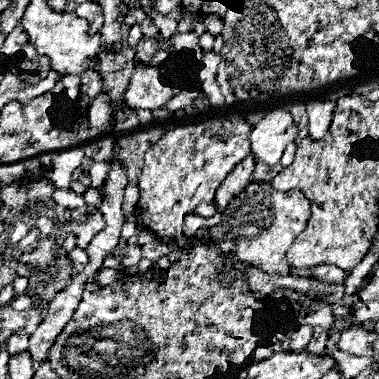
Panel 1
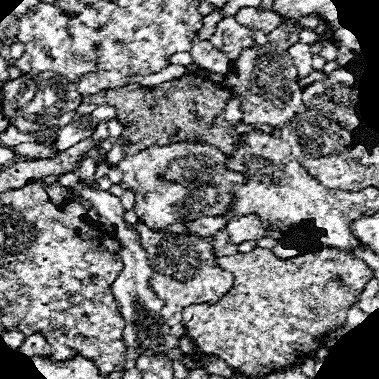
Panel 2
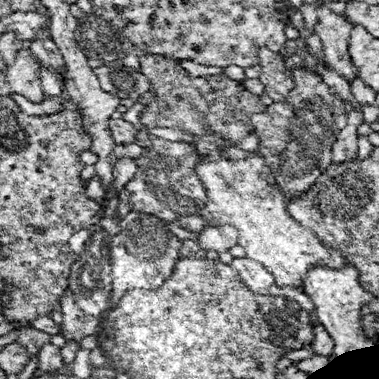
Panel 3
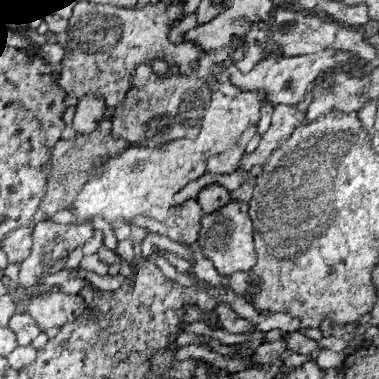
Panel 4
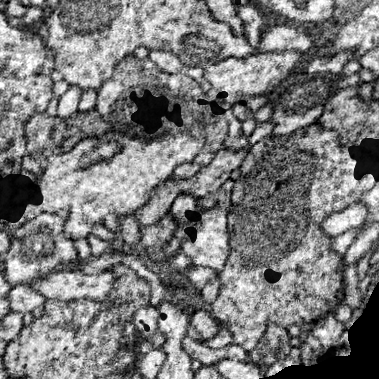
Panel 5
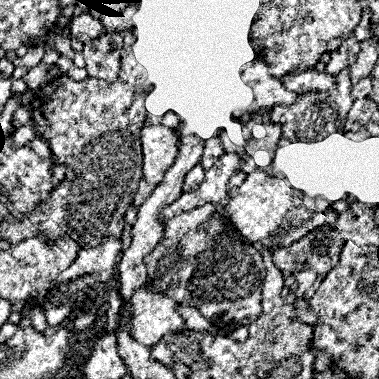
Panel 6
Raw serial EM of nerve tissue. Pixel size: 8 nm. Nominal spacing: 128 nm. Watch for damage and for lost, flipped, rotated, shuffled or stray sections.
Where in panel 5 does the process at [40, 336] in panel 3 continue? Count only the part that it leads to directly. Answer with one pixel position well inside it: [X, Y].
[209, 376]

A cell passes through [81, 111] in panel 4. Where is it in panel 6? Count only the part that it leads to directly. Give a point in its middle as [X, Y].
[306, 278]

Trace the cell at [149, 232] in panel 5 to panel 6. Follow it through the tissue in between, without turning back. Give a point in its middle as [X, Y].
[212, 148]

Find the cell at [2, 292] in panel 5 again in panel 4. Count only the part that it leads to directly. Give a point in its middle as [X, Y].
[4, 307]

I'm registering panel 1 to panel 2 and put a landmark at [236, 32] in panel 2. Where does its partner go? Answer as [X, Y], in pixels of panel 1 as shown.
[126, 69]

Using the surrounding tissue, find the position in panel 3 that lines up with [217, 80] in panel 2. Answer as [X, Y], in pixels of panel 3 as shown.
[264, 104]

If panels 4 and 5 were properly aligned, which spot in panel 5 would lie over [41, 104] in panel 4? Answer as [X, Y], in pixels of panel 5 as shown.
[31, 80]

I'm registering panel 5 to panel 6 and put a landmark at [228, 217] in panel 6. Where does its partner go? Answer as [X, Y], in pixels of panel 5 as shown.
[140, 174]

